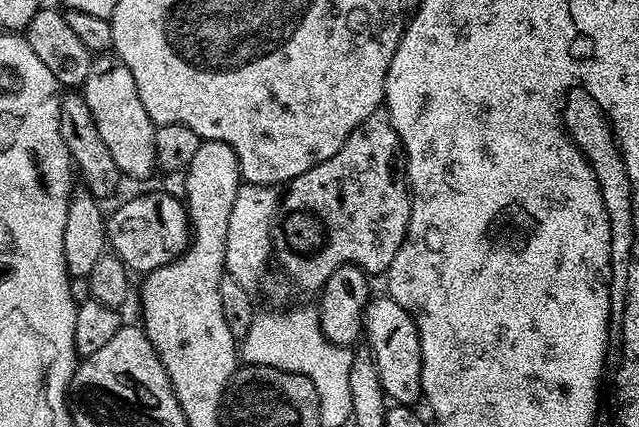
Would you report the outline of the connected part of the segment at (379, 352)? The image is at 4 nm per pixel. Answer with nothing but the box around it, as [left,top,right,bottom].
[363,296,422,407]

